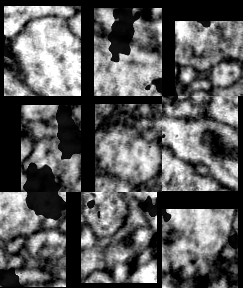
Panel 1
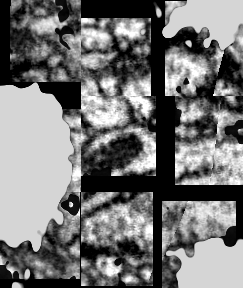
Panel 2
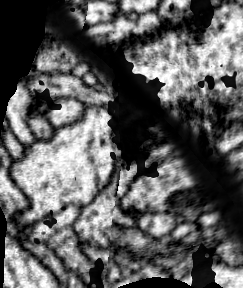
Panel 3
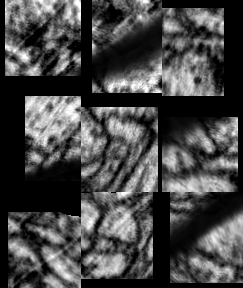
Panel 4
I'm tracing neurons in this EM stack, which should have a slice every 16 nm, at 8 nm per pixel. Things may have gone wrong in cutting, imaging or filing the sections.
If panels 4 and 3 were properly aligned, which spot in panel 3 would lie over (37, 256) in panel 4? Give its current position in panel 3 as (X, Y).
(164, 0)

